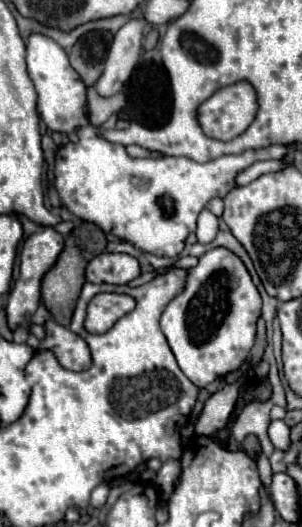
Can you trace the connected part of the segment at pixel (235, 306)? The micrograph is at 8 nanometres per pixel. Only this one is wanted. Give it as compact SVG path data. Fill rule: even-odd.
M213 248L199 258L195 268L189 268L189 278L185 292L177 296L161 316L161 330L179 362L183 374L199 388L223 378L225 374L237 370L249 356L249 350L257 334L257 318L261 314L261 294L253 284L241 258L227 248Z

